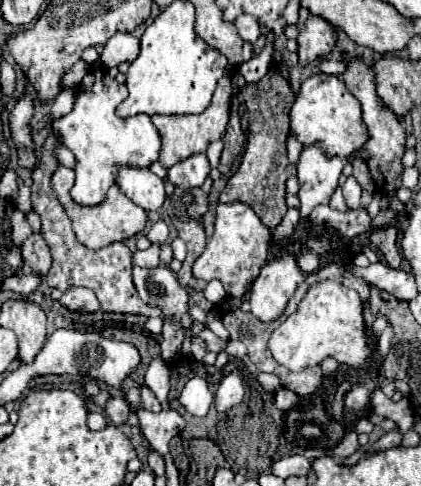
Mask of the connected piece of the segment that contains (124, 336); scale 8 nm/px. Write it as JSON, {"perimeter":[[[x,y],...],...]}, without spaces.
{"perimeter":[[[114,328],[113,337],[119,339],[119,341],[125,341],[125,343],[131,343],[133,347],[139,349],[139,355],[141,355],[141,363],[139,367],[133,371],[133,379],[143,385],[143,375],[145,375],[145,369],[149,365],[149,361],[153,357],[159,357],[159,343],[153,335],[145,335],[145,333],[137,333],[131,329],[118,329]]]}

